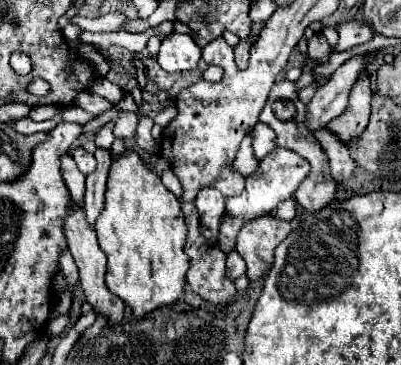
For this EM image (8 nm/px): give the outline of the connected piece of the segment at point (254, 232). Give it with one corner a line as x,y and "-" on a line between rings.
273,215
257,217
245,223
237,235
235,251
247,263
249,281
257,281
273,267
275,247
289,235
289,221
279,221

